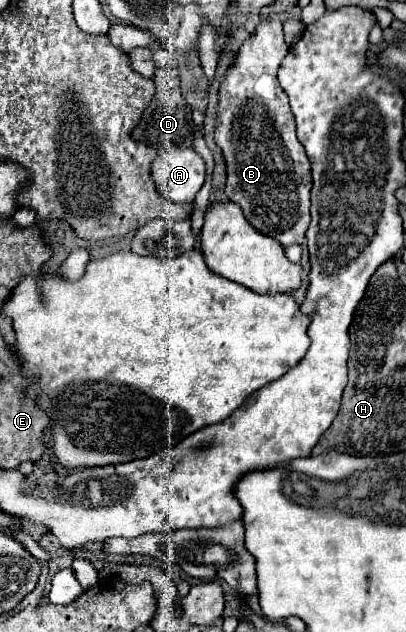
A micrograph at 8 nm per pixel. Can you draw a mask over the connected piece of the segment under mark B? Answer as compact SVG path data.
M262 19L220 79L218 129L214 135L228 165L228 199L242 207L244 217L258 231L274 237L284 247L304 243L304 233L310 223L308 197L312 185L310 163L296 137L288 97L276 79L276 65L282 63L286 53L288 45L284 43L282 21Z

